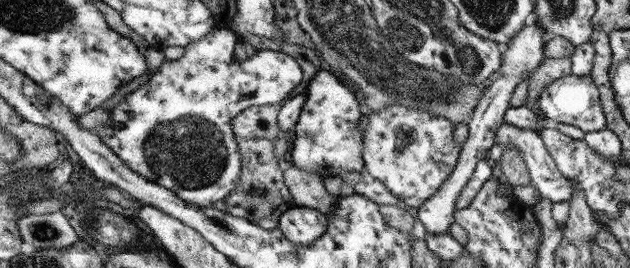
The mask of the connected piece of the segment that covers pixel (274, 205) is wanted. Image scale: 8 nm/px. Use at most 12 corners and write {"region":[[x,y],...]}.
{"region":[[240,140],[226,210],[270,230],[296,206],[273,141]]}

